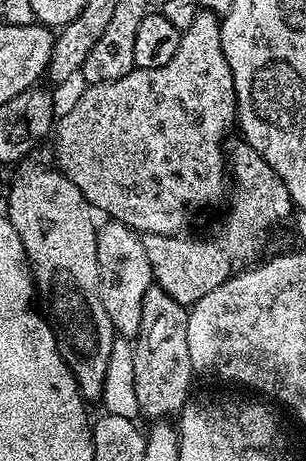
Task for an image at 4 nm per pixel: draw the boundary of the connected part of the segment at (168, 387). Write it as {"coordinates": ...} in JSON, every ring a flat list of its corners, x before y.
{"coordinates":[[152,286,148,290,148,294,144,298,144,310,142,311,142,317,140,318,141,332,138,333,136,339,133,341,134,345,134,357,132,358,132,374,134,375,134,381,136,382,136,402,138,403,138,411,144,417,147,416,147,421,158,422,163,418,162,416,174,416,177,417,182,411,182,407,191,399,190,396,190,383,196,380,196,373,192,366,192,358,188,358,188,318,186,313,188,311,187,305,176,302,176,298,172,298,168,295,163,288]]}

